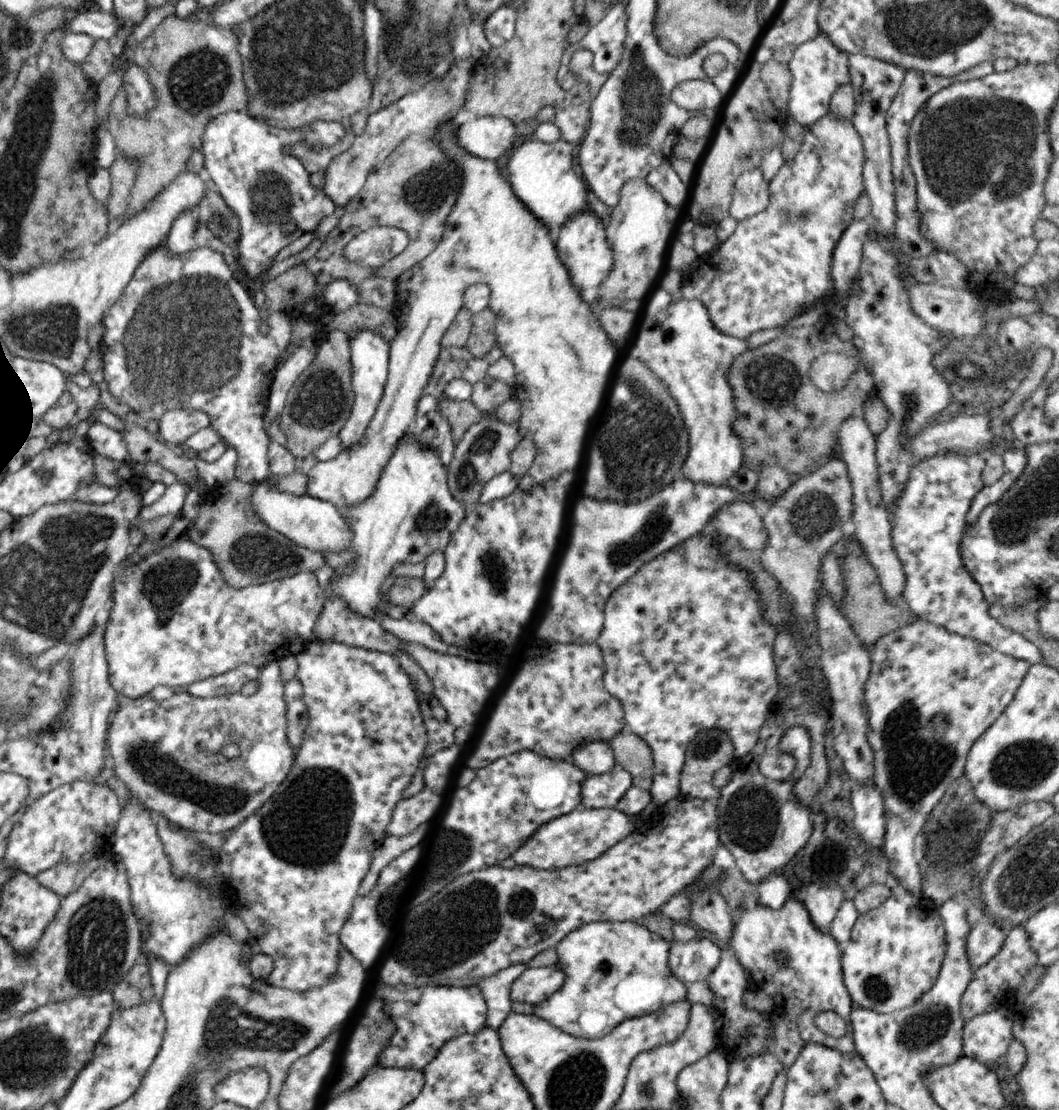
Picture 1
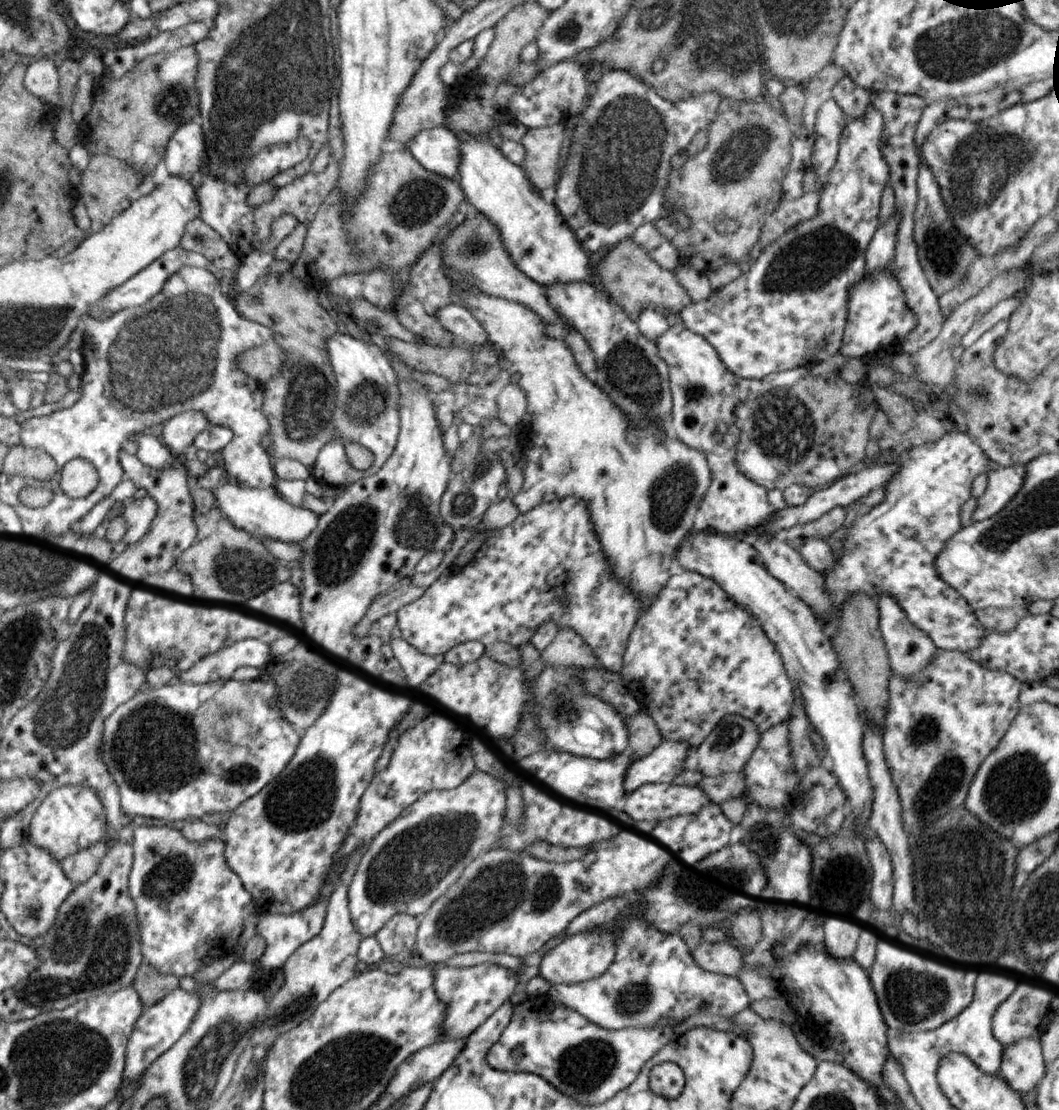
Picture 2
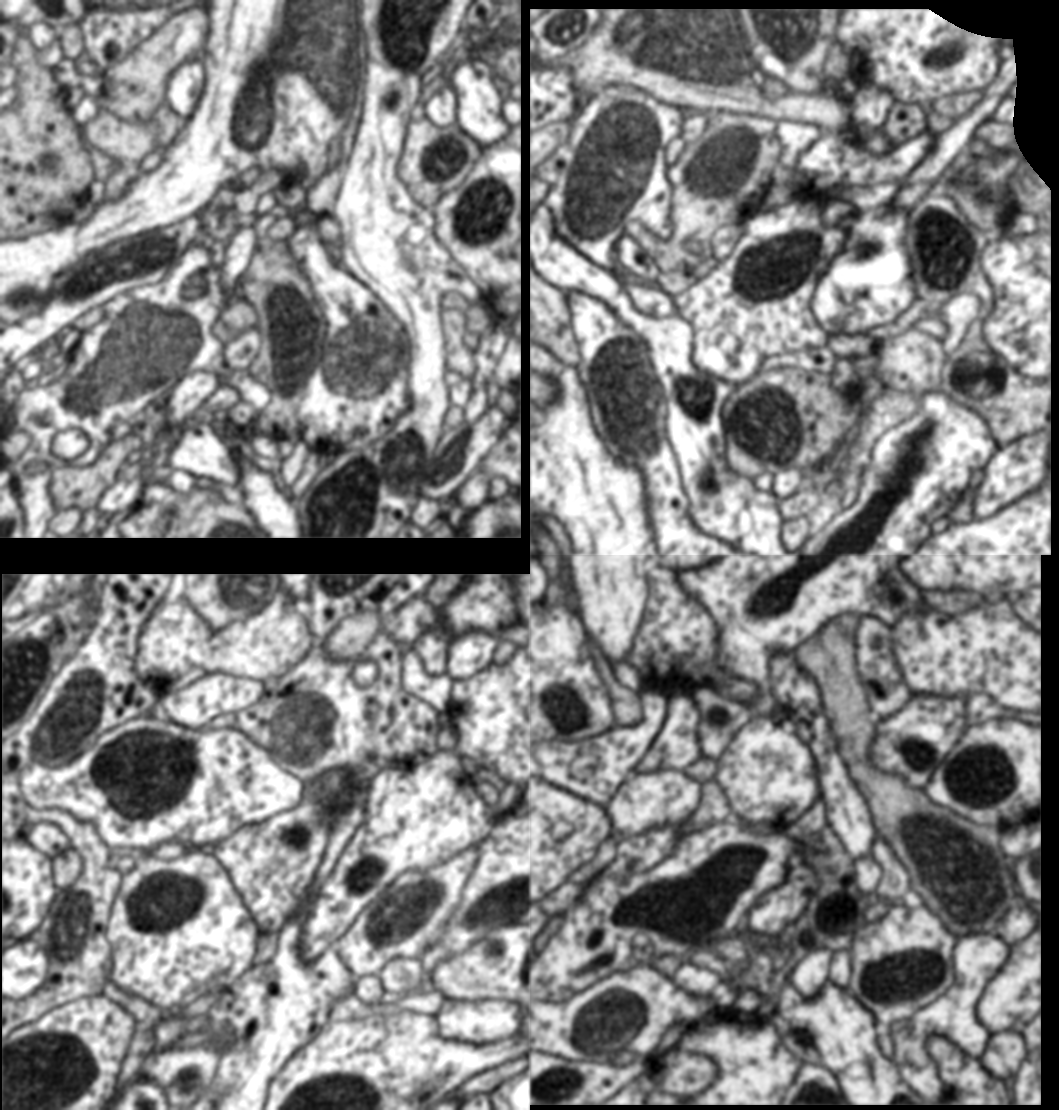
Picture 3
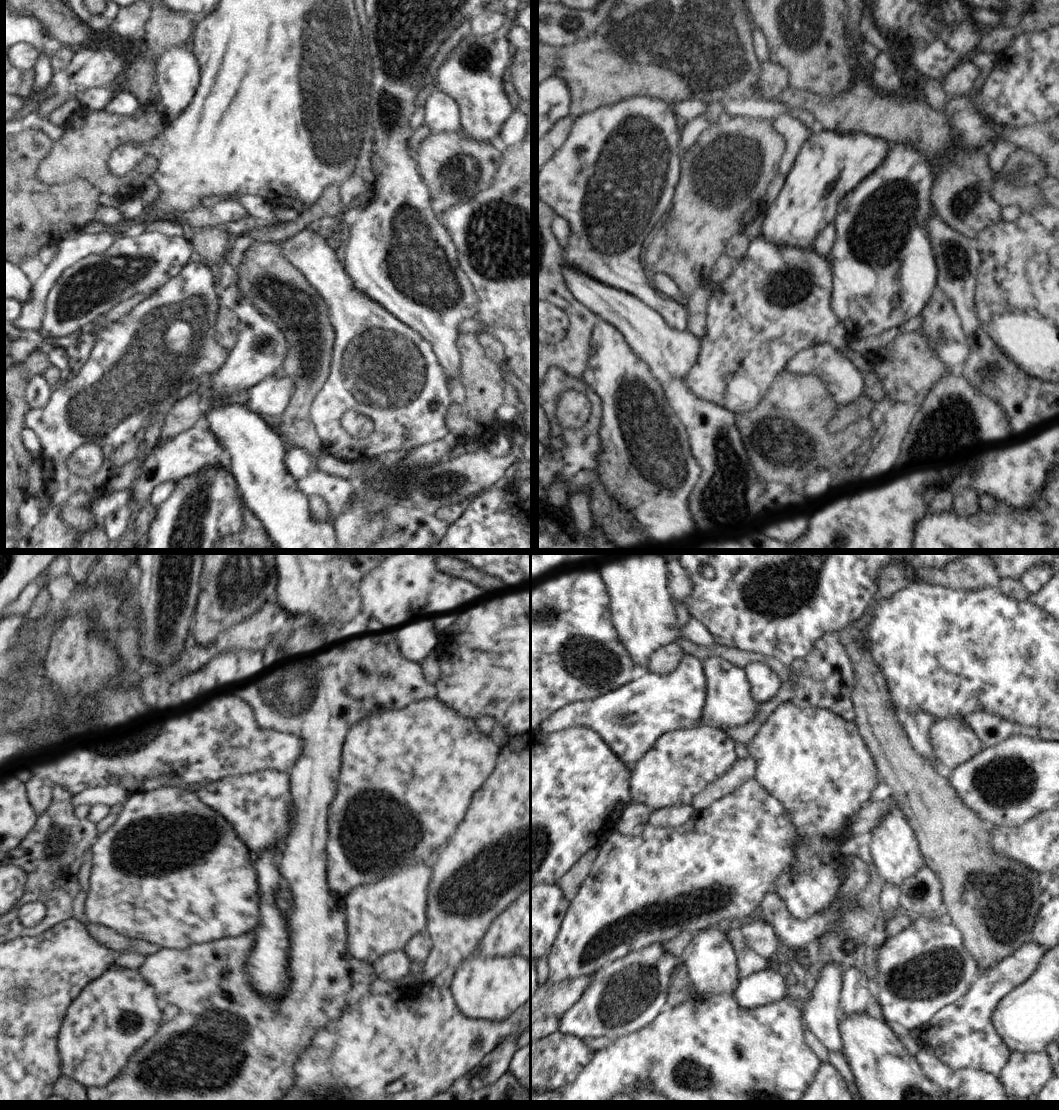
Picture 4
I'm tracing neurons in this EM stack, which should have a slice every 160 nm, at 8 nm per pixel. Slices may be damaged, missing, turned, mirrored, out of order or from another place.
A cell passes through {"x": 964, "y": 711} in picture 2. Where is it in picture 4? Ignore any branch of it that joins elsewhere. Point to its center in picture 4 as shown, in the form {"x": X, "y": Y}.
{"x": 955, "y": 742}

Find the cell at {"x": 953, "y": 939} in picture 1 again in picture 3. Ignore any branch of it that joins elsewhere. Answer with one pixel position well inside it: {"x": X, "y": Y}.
{"x": 951, "y": 1018}

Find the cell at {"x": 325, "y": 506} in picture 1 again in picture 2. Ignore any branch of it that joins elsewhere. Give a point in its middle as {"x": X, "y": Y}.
{"x": 263, "y": 513}

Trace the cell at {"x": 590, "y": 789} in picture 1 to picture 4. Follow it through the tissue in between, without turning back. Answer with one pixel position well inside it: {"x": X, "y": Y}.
{"x": 729, "y": 702}

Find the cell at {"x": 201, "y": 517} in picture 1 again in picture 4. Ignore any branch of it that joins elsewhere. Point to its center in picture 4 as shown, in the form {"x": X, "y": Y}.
{"x": 236, "y": 577}

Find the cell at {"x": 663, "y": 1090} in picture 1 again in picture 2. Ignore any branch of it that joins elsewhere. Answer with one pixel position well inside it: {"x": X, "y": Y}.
{"x": 466, "y": 1100}

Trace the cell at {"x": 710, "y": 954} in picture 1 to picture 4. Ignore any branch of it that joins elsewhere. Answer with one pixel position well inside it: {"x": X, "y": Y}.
{"x": 709, "y": 960}

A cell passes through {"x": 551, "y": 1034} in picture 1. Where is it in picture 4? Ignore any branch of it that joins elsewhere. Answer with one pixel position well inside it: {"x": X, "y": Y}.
{"x": 553, "y": 1062}

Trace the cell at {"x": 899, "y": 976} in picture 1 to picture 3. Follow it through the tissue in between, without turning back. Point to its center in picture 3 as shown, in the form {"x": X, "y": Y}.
{"x": 903, "y": 963}

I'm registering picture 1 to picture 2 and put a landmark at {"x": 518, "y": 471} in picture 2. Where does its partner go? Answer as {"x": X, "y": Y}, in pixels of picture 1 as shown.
{"x": 519, "y": 448}

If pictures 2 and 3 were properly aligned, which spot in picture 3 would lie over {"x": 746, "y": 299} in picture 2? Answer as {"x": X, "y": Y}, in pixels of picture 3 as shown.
{"x": 732, "y": 295}

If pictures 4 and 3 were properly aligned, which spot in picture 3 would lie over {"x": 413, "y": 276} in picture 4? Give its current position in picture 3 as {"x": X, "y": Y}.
{"x": 398, "y": 260}

